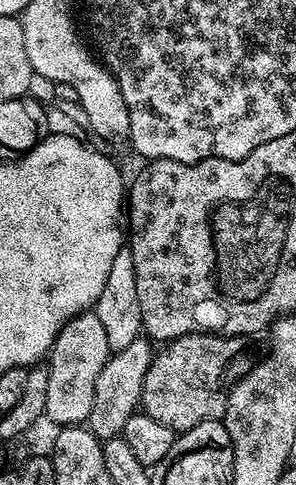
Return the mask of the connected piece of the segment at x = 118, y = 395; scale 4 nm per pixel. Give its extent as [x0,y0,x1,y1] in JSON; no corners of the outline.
[86,336,154,440]

